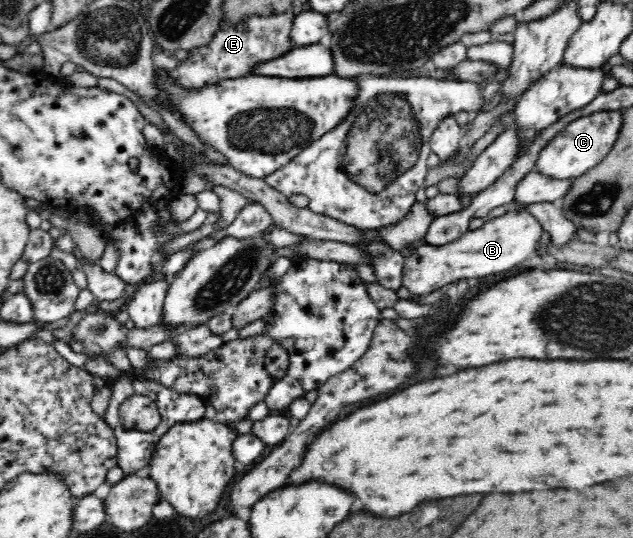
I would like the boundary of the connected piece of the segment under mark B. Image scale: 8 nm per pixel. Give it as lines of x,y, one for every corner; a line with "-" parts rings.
513,201
515,208
498,217
489,217
477,230
468,230
457,241
442,246
418,244
406,253
402,271
402,287
411,293
427,295
446,283
455,283
463,277
477,279
513,269
534,255
544,229
536,217
528,212
528,205

